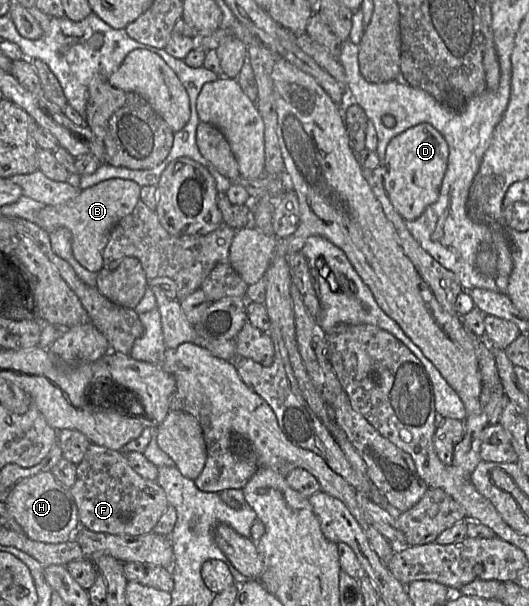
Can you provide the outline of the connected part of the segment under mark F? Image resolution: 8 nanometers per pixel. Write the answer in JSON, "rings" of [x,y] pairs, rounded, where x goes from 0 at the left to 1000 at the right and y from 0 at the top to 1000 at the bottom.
{"rings":[[[178,733],[146,767],[144,792],[132,812],[146,833],[153,870],[183,880],[242,884],[285,880],[321,835],[297,794],[259,782],[229,744]]]}

